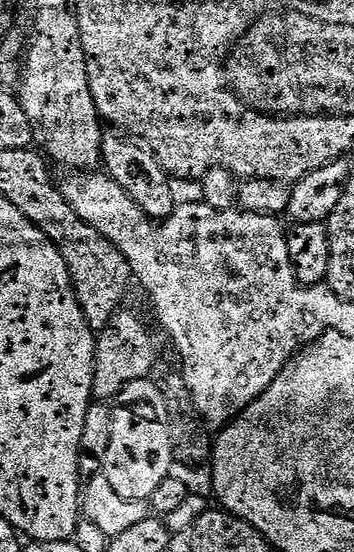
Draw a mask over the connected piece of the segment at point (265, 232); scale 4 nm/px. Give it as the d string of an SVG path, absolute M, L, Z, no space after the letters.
M70 172L65 175L66 179L61 179L60 189L62 195L68 200L68 204L96 232L103 234L106 239L115 246L119 252L128 260L131 275L140 285L146 289L148 297L154 301L154 310L158 313L158 322L166 329L168 337L174 341L174 350L178 353L178 358L182 361L180 373L190 384L190 395L194 401L194 406L207 427L217 428L225 427L234 421L246 407L251 406L256 398L259 398L266 391L268 384L276 380L276 376L284 368L284 364L289 358L294 357L303 345L306 344L306 314L314 314L314 310L306 310L306 306L314 306L314 286L310 286L310 294L302 294L302 286L294 278L294 269L288 256L288 244L286 243L286 234L282 226L278 223L279 219L273 214L257 214L251 210L235 208L232 210L217 210L207 206L205 202L200 201L194 204L184 204L175 206L174 210L161 220L149 218L140 207L134 203L132 196L116 184L109 174L105 172Z

